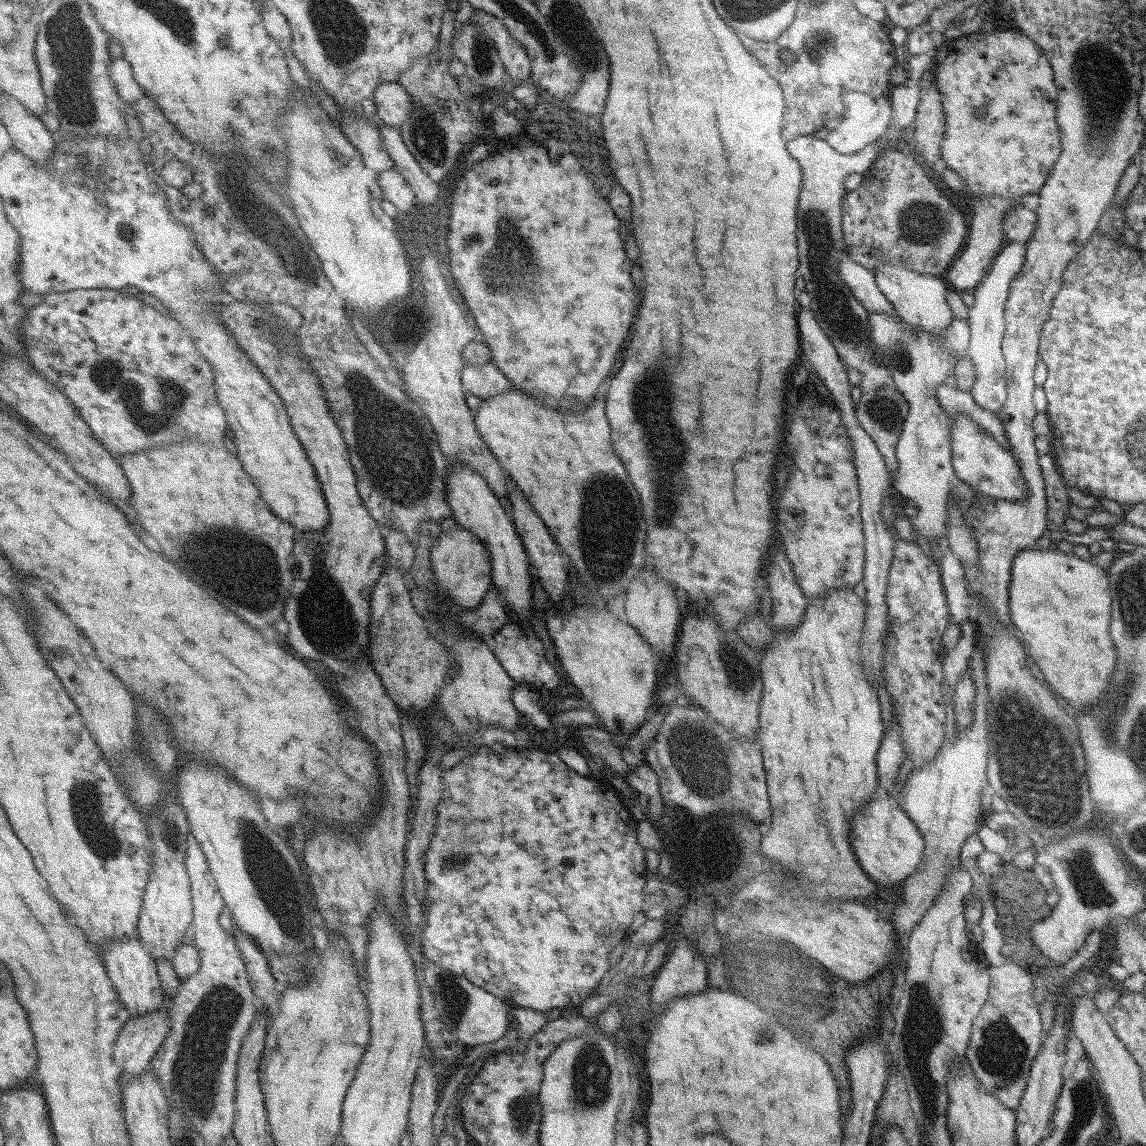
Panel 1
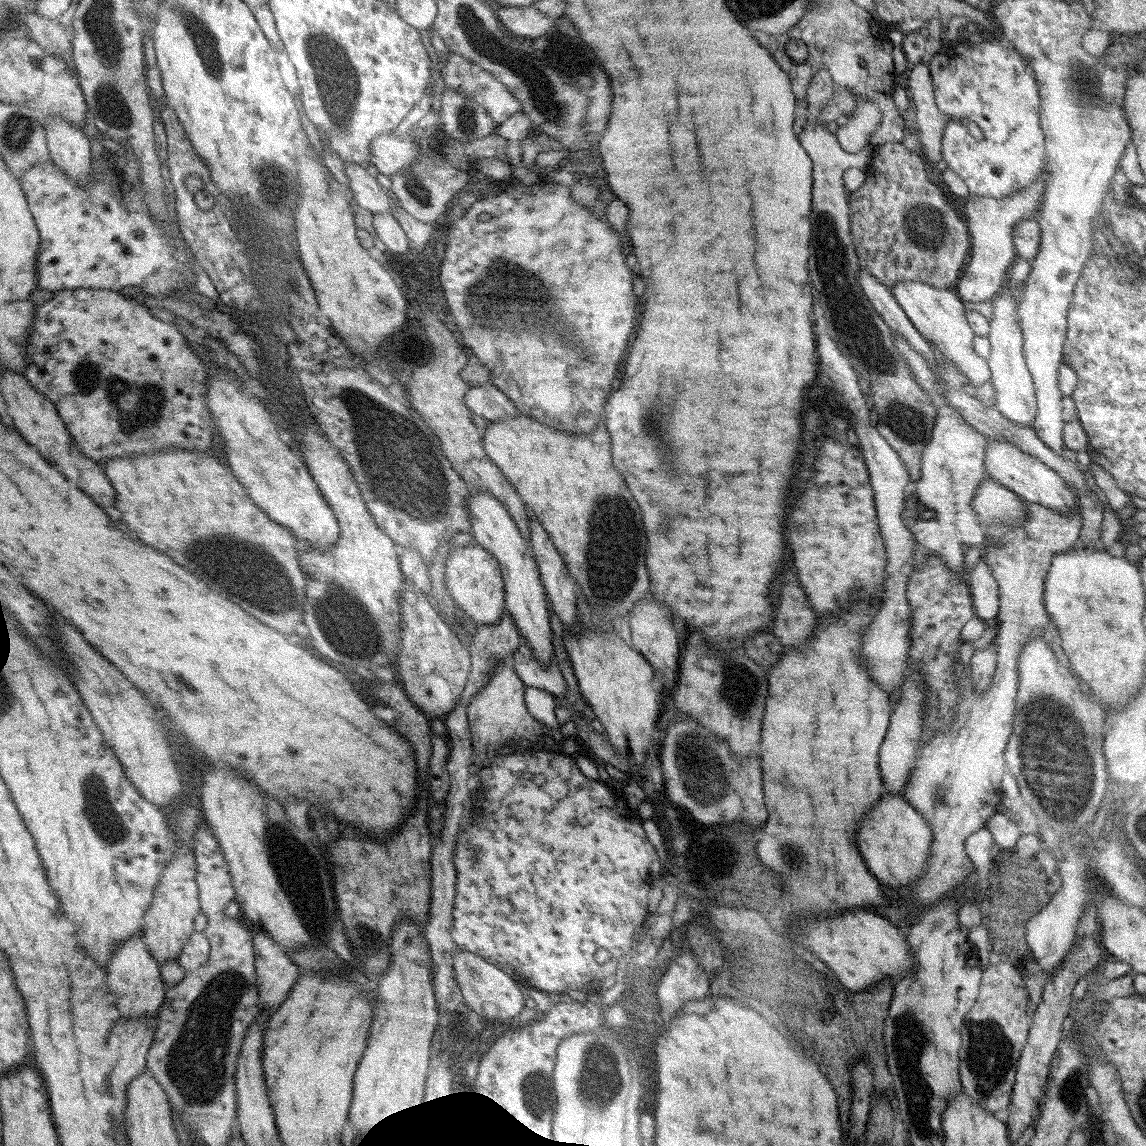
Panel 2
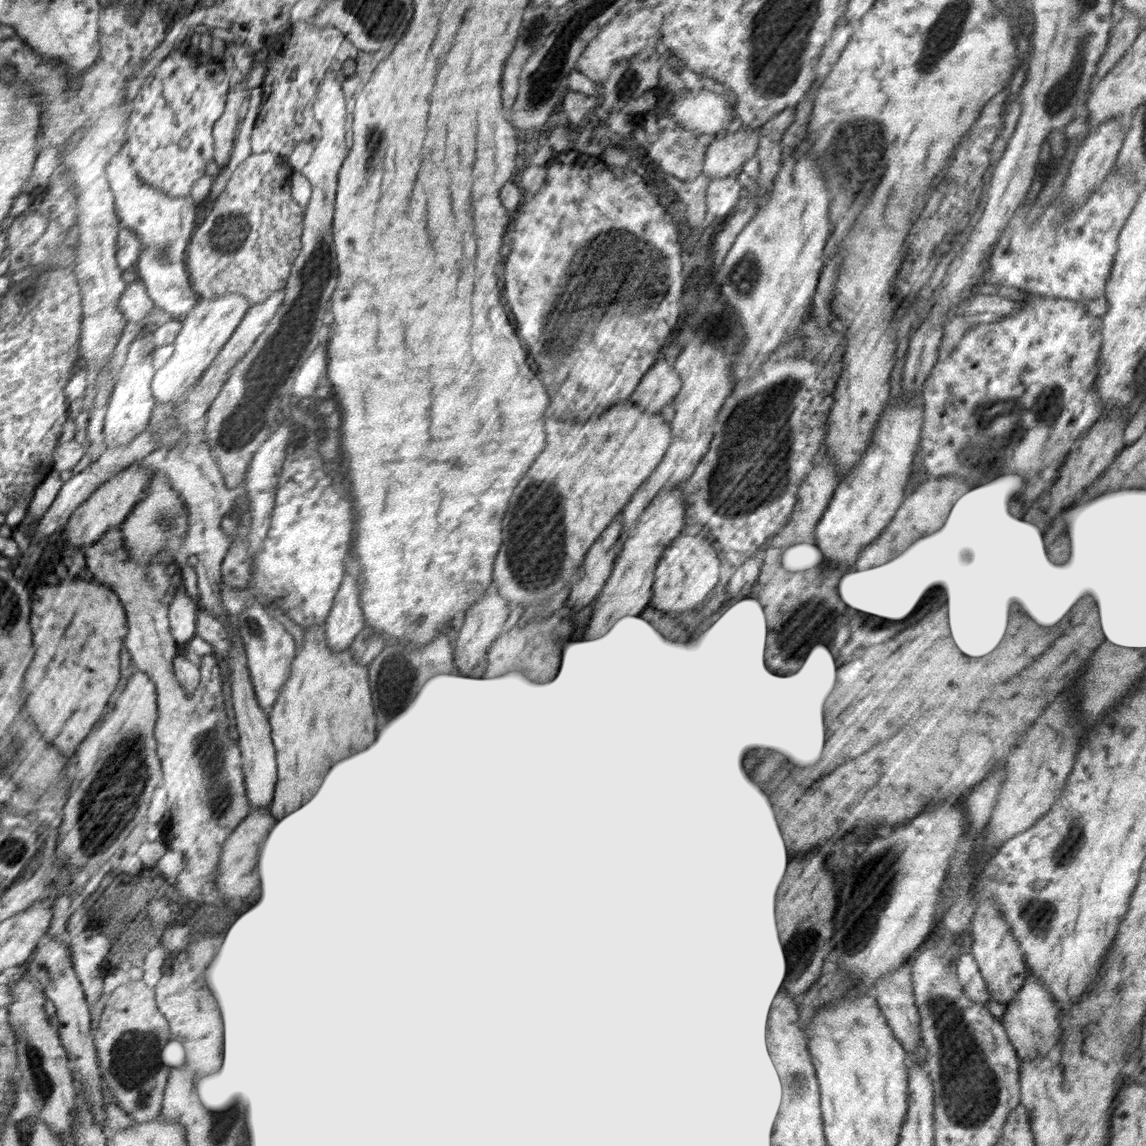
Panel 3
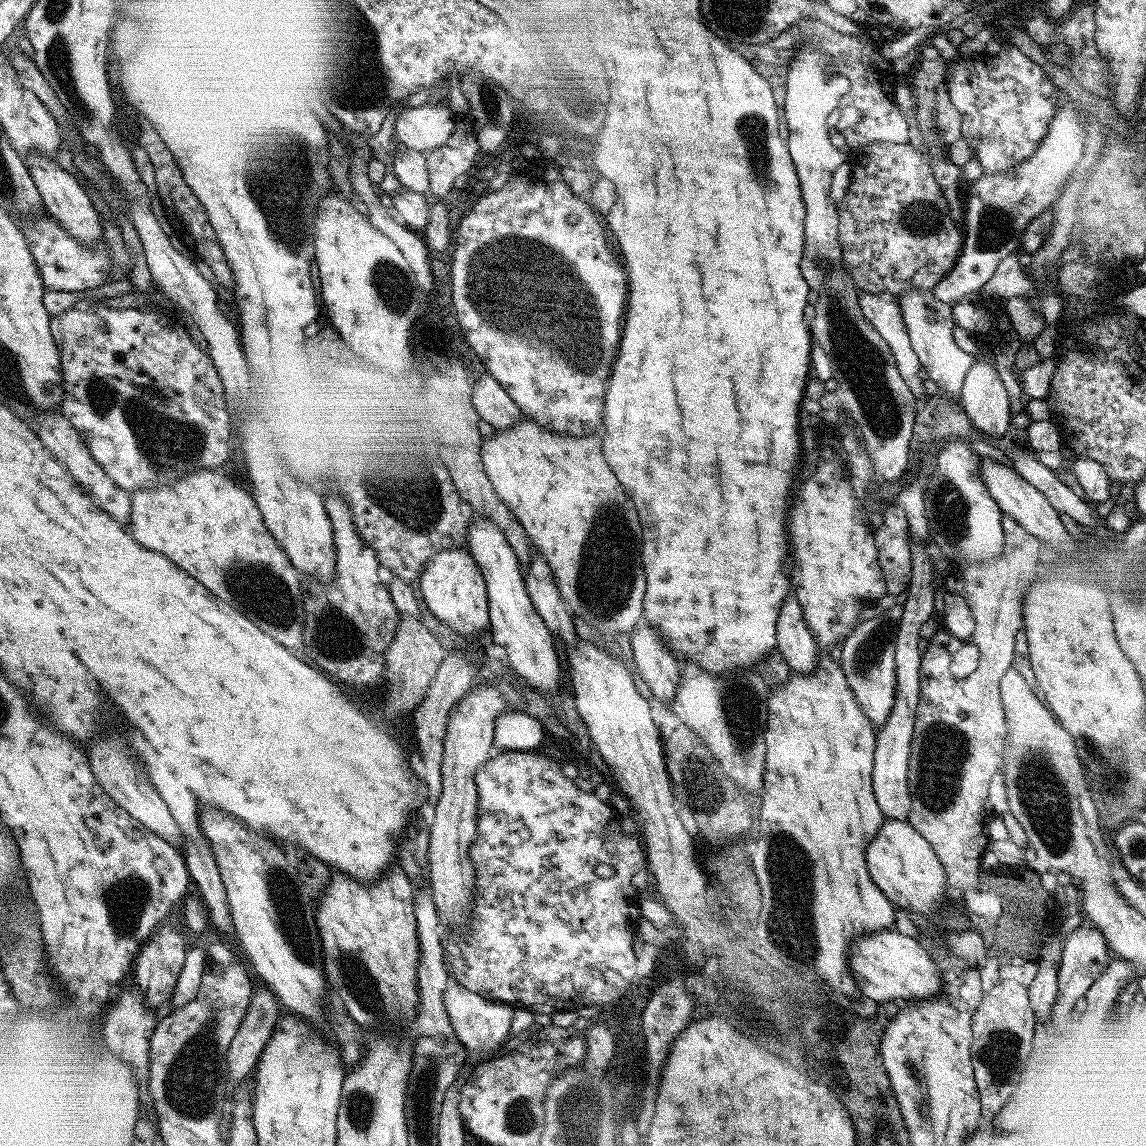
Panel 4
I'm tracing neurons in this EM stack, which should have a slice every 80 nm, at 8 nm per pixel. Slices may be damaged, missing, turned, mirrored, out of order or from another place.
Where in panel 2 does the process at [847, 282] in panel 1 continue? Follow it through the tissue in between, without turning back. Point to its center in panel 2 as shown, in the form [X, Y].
[883, 303]

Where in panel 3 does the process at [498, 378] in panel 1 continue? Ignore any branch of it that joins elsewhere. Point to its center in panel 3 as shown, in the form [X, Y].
[662, 385]

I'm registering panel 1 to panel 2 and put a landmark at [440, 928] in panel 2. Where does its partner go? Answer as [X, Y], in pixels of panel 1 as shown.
[420, 950]

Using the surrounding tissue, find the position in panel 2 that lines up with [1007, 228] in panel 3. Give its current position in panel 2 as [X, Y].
[148, 234]

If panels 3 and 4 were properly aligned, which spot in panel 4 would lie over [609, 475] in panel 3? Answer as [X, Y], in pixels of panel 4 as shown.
[540, 485]

